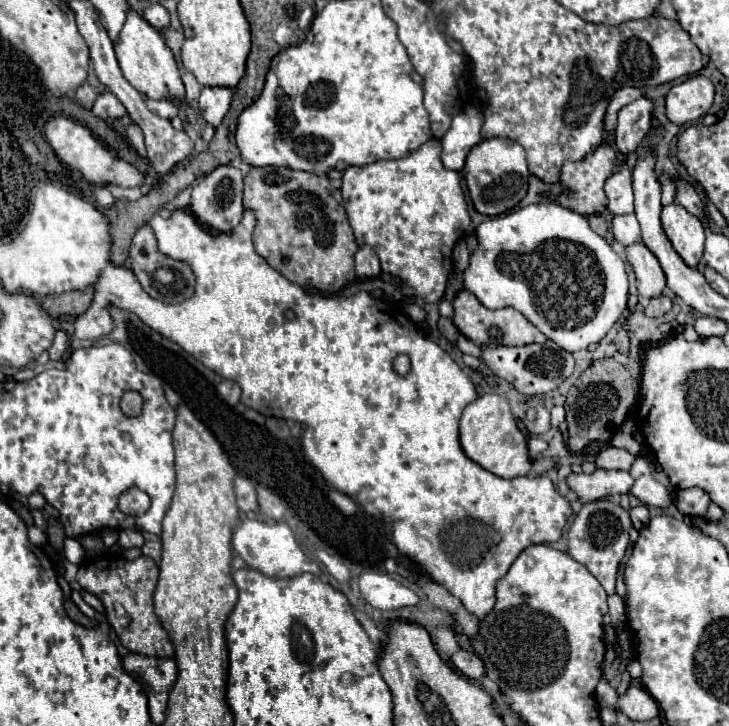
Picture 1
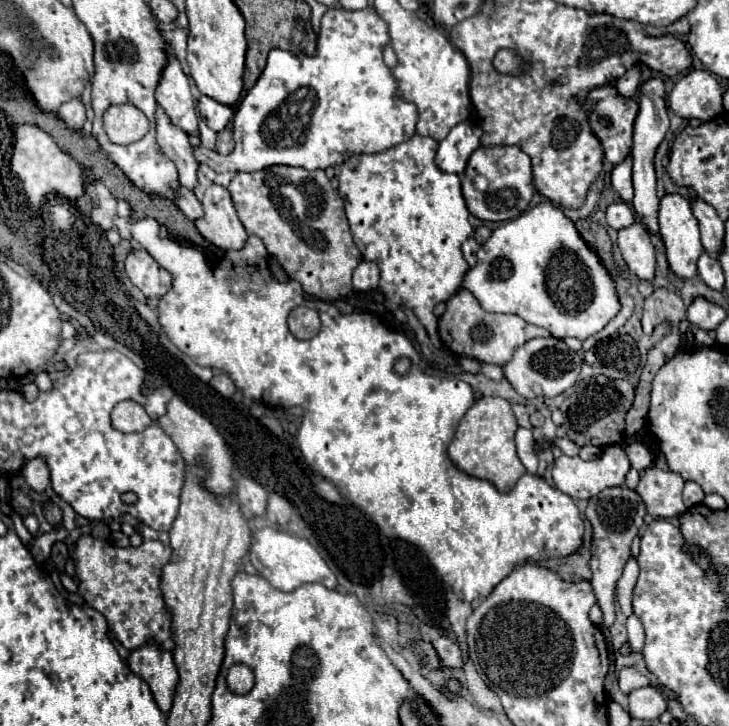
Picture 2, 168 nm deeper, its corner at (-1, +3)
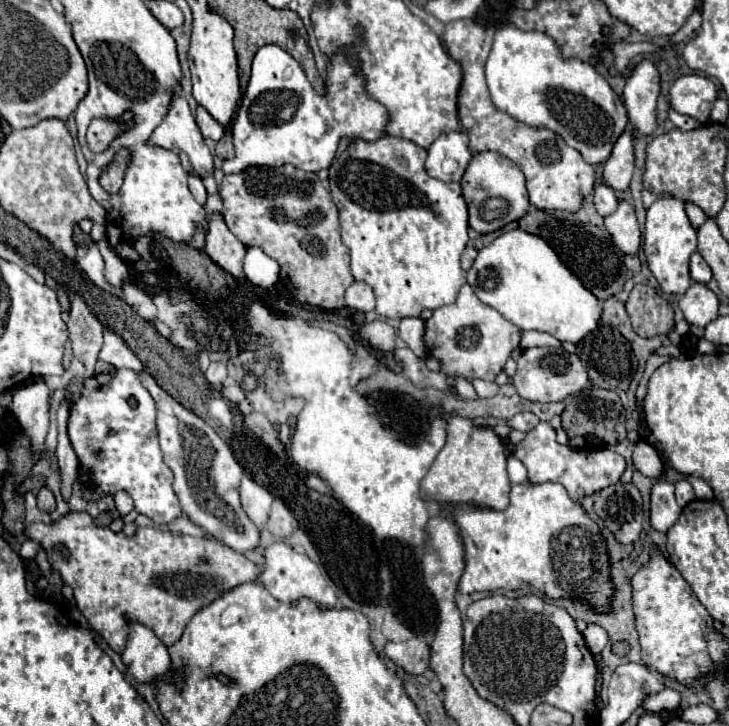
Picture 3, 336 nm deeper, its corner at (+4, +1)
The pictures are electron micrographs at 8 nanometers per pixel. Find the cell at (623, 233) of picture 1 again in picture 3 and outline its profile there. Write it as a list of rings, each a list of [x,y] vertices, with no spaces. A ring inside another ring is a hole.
[[[596,184],[596,188],[594,188],[594,206],[596,206],[600,216],[612,214],[618,206],[618,198],[616,198],[614,190],[606,184]]]

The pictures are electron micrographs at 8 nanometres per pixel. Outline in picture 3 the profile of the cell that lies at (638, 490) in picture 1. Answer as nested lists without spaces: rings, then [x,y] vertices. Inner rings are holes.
[[[656,482],[652,486],[652,500],[650,500],[650,524],[658,532],[666,532],[670,526],[676,524],[680,516],[680,506],[674,498],[674,484],[672,482]]]

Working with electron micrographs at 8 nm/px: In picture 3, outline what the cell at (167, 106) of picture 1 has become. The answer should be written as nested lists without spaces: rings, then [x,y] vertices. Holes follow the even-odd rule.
[[[190,174],[190,176],[188,176],[188,186],[190,186],[190,192],[192,192],[192,196],[196,198],[196,202],[204,206],[204,204],[206,204],[206,198],[208,198],[208,194],[206,194],[206,188],[204,188],[202,180]]]

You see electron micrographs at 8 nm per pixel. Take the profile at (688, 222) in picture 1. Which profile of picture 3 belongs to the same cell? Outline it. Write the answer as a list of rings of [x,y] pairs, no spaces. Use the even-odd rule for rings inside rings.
[[[674,196],[658,198],[646,212],[644,256],[646,256],[648,270],[660,284],[662,292],[666,292],[666,294],[684,294],[686,292],[686,288],[692,284],[688,260],[694,250],[696,250],[696,230],[688,222],[688,216],[684,212],[684,202]]]

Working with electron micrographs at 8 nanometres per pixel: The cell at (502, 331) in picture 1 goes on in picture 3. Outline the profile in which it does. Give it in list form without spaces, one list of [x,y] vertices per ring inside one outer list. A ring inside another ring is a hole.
[[[468,284],[460,288],[454,304],[436,308],[424,322],[424,344],[428,356],[440,362],[440,372],[444,376],[462,376],[468,382],[472,382],[472,378],[492,382],[502,372],[512,350],[518,348],[520,338],[522,330],[508,322],[492,306],[480,302]]]

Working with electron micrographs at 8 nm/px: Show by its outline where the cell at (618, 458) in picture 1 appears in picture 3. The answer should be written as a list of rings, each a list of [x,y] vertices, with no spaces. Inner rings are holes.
[[[638,442],[636,448],[634,448],[634,454],[632,454],[632,460],[634,460],[634,466],[644,474],[644,476],[650,476],[650,478],[660,478],[662,474],[662,460],[660,460],[660,454],[654,446],[650,446],[648,442]]]

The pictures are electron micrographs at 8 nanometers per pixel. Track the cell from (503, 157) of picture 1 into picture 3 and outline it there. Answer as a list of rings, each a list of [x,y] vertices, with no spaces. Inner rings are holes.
[[[480,152],[472,156],[462,178],[462,194],[468,204],[470,228],[474,228],[480,234],[500,230],[502,226],[520,220],[530,208],[524,174],[512,160],[504,158],[498,152]]]

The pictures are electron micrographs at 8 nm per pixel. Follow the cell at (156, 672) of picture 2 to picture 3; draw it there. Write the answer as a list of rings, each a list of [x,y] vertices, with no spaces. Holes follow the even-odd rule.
[[[128,622],[128,644],[122,652],[122,662],[138,682],[150,682],[162,678],[170,670],[170,654],[156,634],[138,624]]]

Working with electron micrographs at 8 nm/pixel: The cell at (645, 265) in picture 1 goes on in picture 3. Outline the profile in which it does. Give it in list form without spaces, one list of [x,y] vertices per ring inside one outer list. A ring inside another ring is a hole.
[[[620,200],[616,212],[604,216],[604,226],[612,234],[614,244],[624,252],[624,254],[636,254],[640,248],[640,228],[634,216],[634,208],[626,202]]]

